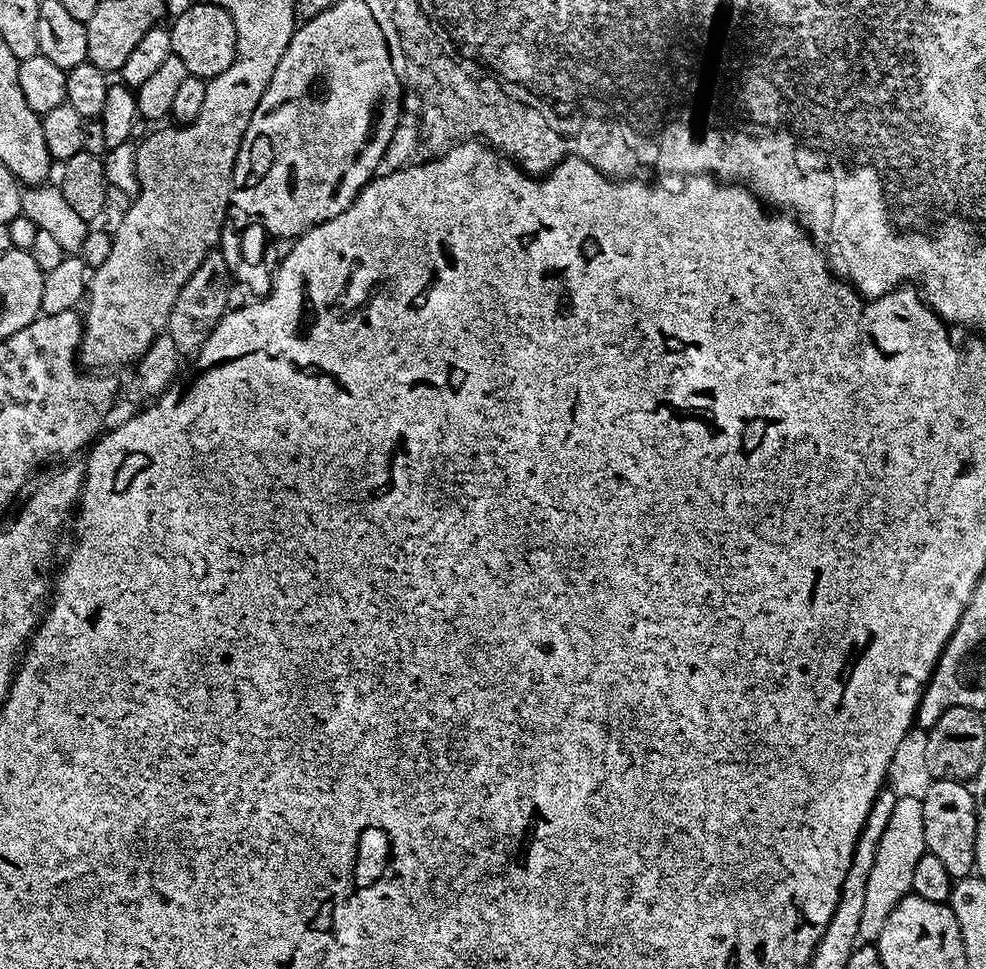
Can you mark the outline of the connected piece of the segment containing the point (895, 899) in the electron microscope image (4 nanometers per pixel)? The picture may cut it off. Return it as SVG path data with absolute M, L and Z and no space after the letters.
M902 797L894 802L894 811L890 813L890 823L882 834L882 842L878 842L878 854L874 854L874 867L870 869L870 882L866 882L866 899L862 910L862 923L858 926L860 939L874 942L882 934L882 926L886 926L886 918L890 918L890 910L902 902L904 896L912 890L914 865L926 850L926 826L922 826L922 799L918 797Z

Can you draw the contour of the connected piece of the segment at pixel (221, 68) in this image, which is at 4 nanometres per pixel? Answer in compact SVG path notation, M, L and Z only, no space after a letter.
M215 2L192 4L168 28L172 55L182 58L189 76L196 76L205 82L218 74L230 70L236 57L236 31L234 18Z

